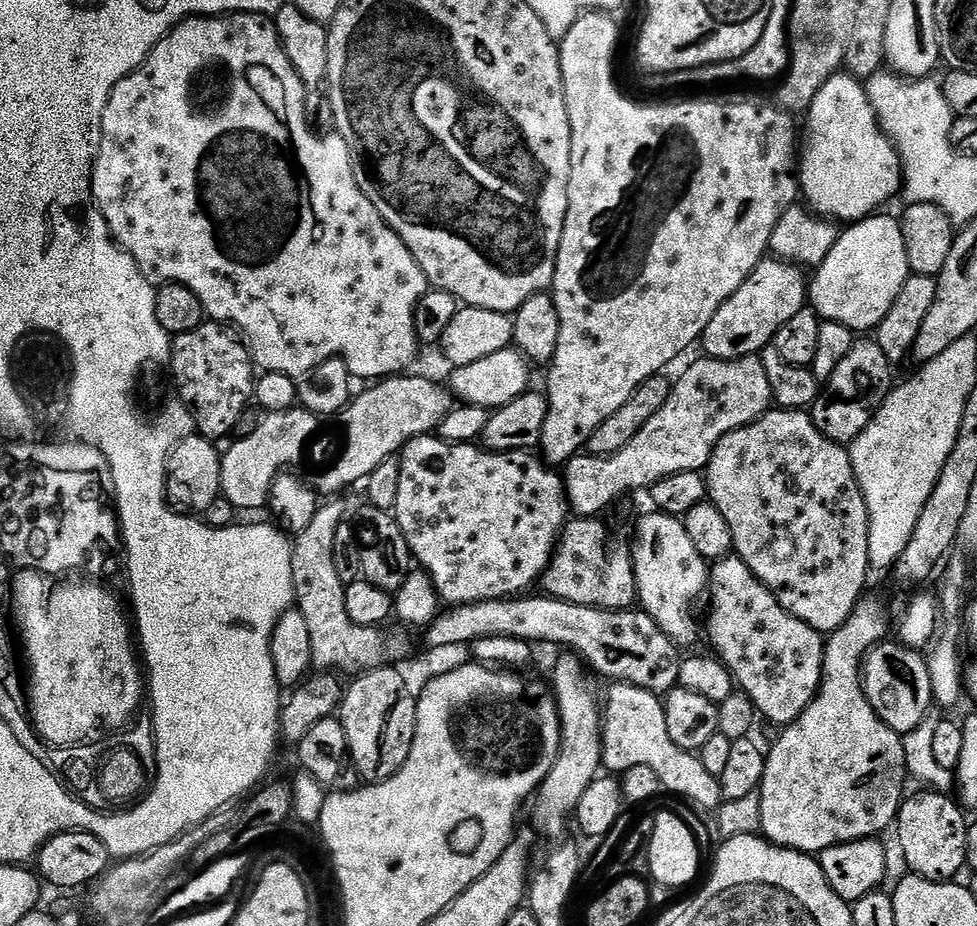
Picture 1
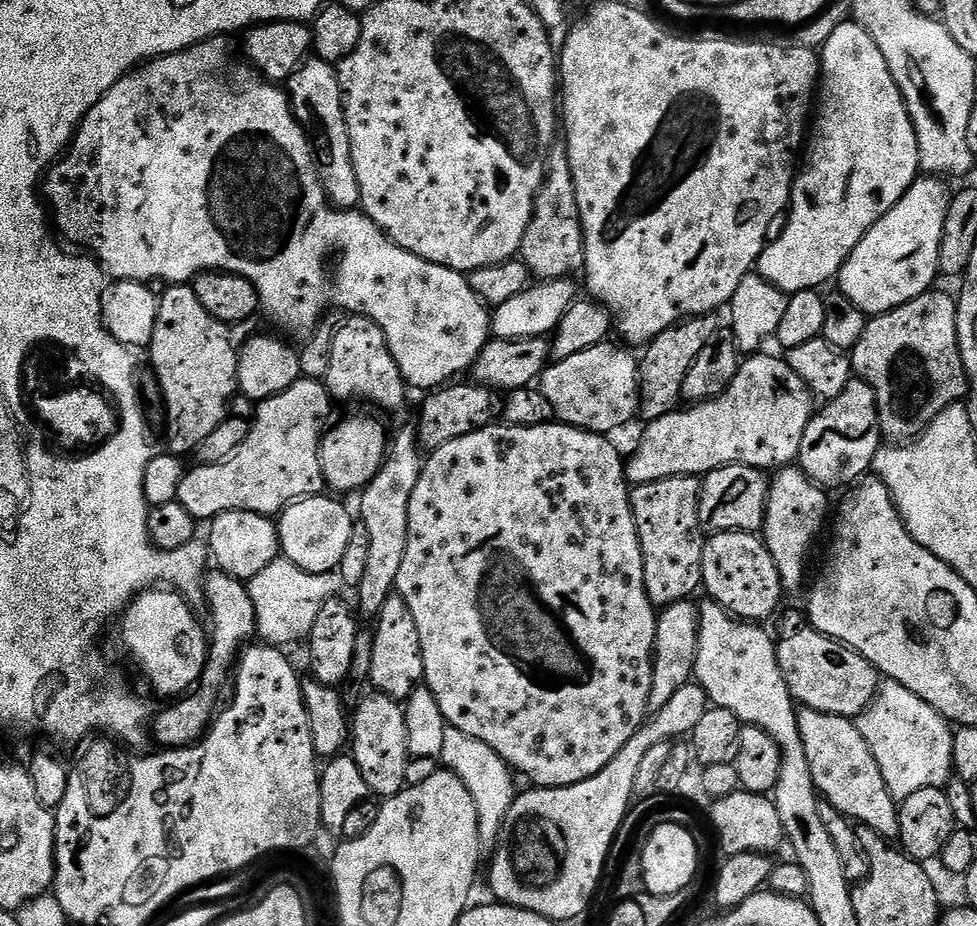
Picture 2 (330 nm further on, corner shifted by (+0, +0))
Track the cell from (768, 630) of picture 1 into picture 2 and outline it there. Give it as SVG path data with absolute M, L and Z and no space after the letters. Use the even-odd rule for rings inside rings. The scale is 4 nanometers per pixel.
M801 707L796 713L796 721L802 734L802 746L806 746L806 758L810 761L810 774L814 778L817 793L828 800L830 806L837 808L840 815L874 830L886 841L895 841L900 835L898 801L890 794L890 790L886 790L886 778L882 778L882 770L878 770L878 762L874 762L874 754L870 754L870 746L866 746L866 738L862 738L855 719Z

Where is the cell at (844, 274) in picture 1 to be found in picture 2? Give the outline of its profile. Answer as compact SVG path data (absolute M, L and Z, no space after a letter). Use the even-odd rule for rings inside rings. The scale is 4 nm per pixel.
M940 178L917 179L911 190L854 246L850 258L840 268L839 291L869 317L918 298L938 280L938 250L950 199L944 184L947 183Z

